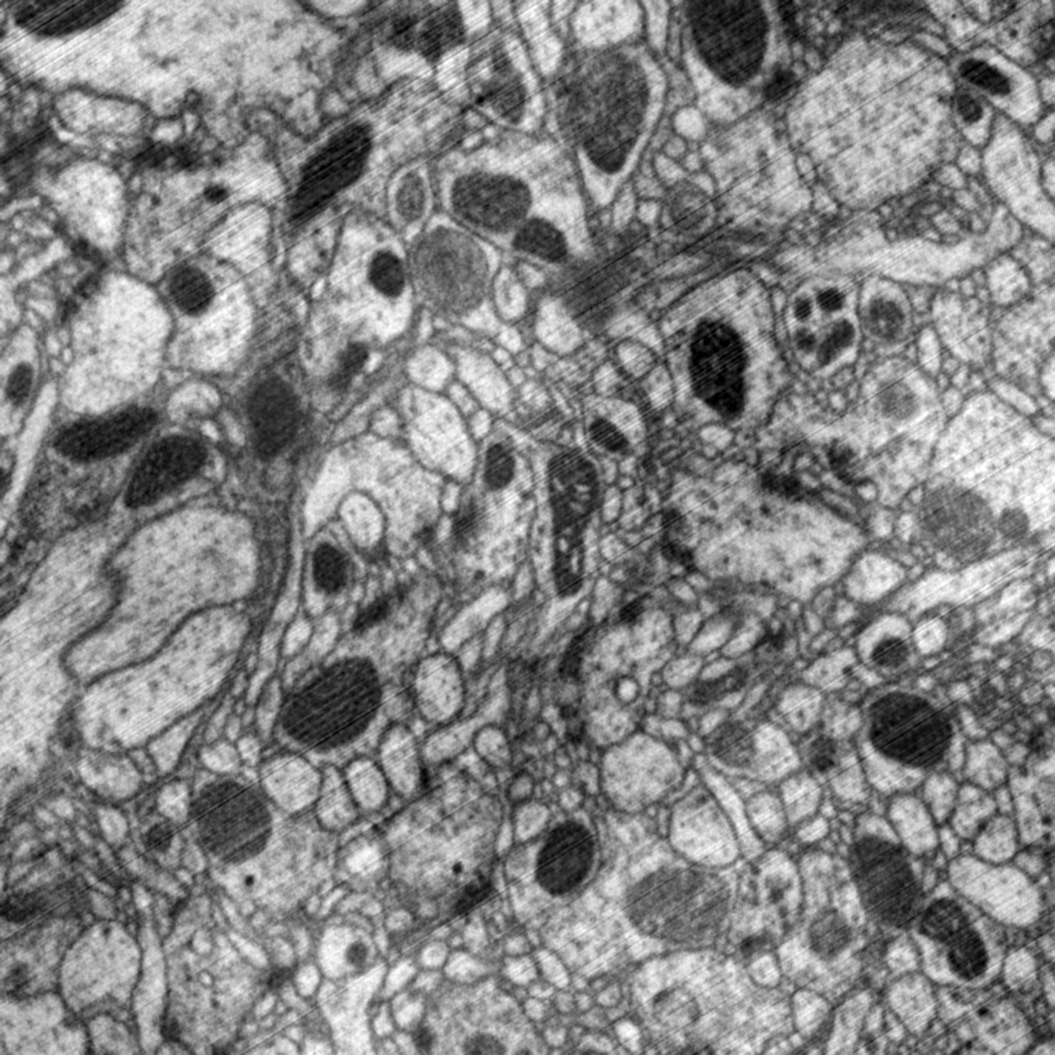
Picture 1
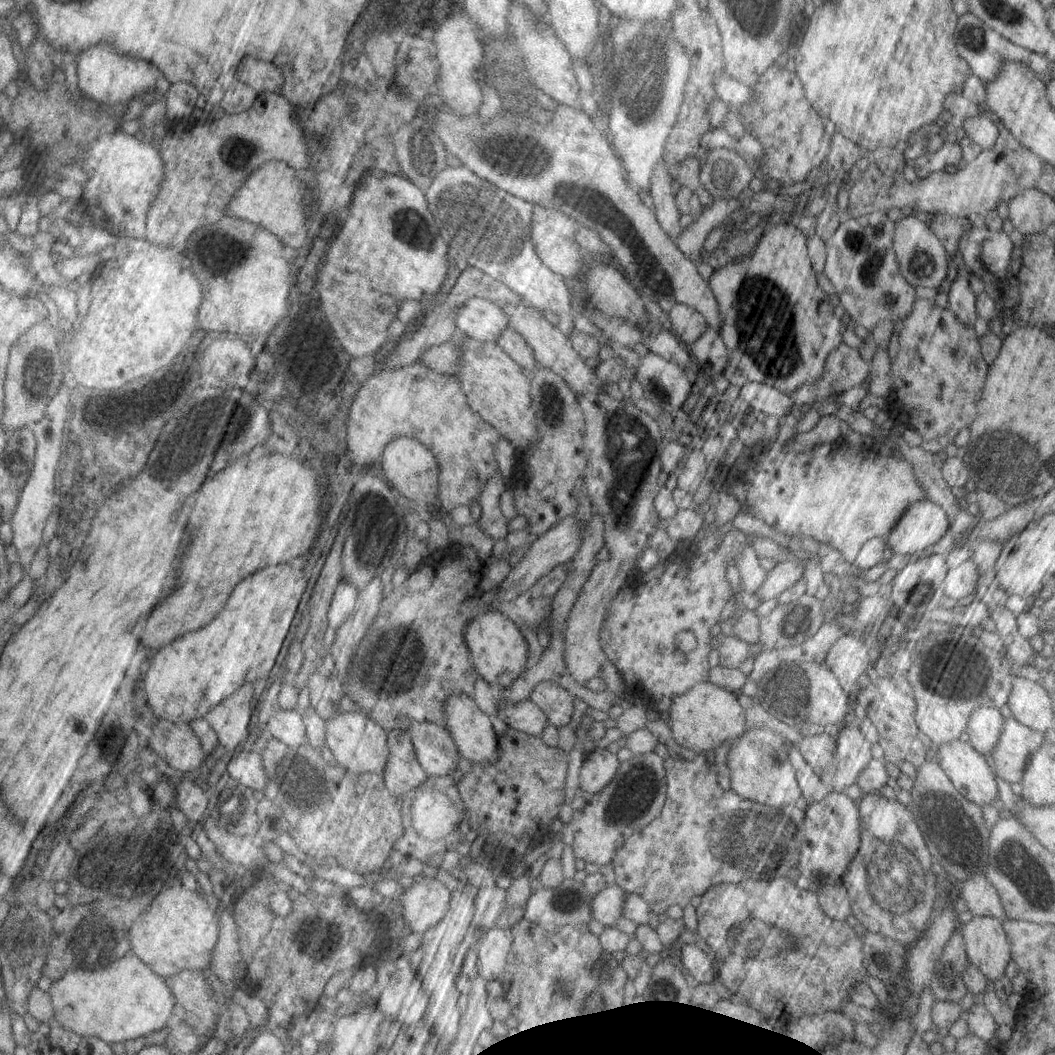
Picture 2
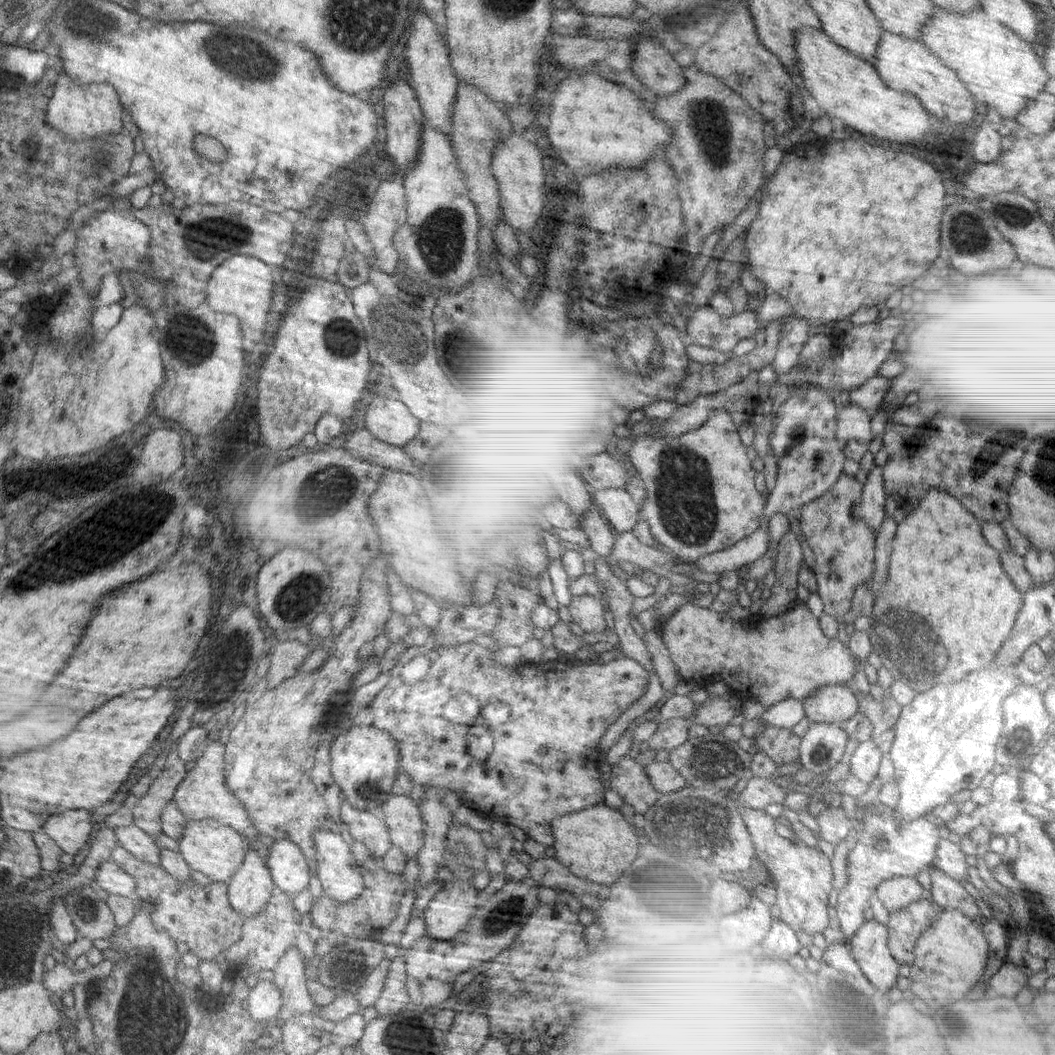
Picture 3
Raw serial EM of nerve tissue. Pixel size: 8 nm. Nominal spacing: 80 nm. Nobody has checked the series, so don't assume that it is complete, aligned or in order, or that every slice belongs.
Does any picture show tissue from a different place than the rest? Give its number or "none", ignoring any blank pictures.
none

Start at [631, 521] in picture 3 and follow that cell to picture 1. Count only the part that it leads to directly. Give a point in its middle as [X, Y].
[657, 388]

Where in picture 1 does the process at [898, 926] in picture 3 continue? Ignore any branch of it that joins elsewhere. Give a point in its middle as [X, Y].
[974, 808]

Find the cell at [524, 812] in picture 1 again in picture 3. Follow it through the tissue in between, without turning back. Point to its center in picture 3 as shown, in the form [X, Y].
[448, 913]

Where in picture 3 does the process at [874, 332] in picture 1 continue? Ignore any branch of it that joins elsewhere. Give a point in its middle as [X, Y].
[853, 431]

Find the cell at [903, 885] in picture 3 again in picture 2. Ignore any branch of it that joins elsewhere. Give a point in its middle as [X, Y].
[985, 727]

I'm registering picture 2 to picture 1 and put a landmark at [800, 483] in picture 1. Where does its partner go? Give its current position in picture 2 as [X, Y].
[847, 433]

